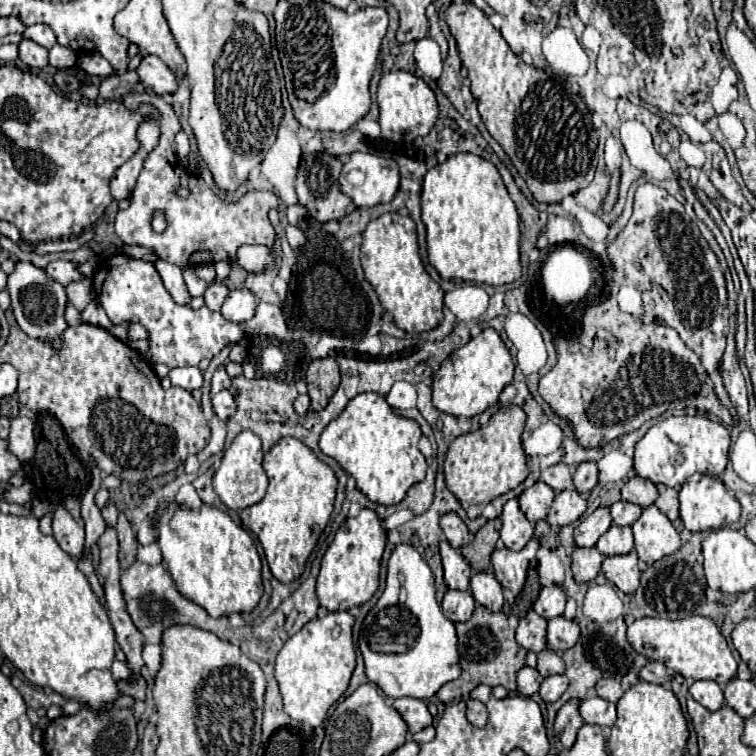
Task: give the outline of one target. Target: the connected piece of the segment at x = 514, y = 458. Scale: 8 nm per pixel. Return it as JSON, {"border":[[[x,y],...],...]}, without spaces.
{"border":[[[502,406],[486,426],[458,436],[446,454],[444,476],[448,490],[460,500],[468,518],[482,514],[482,508],[496,496],[516,488],[528,476],[526,452],[522,448],[522,430],[526,414],[520,406]]]}

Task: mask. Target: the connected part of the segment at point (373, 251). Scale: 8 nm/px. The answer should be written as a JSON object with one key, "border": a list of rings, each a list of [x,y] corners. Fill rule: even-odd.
{"border":[[[388,212],[374,218],[364,230],[360,260],[366,280],[378,292],[384,310],[394,316],[398,328],[406,330],[408,334],[418,334],[418,332],[428,332],[442,322],[444,290],[430,278],[430,274],[422,264],[416,224],[410,216]]]}

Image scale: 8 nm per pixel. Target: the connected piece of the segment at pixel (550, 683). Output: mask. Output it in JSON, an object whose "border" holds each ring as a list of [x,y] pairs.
{"border":[[[564,674],[560,676],[546,676],[544,682],[540,684],[538,694],[542,696],[544,702],[556,702],[568,688],[568,678]]]}

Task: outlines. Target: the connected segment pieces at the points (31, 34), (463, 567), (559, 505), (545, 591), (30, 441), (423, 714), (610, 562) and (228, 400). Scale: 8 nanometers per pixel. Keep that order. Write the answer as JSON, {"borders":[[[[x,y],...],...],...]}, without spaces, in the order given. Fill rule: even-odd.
{"borders":[[[[46,24],[28,26],[26,32],[24,32],[24,38],[34,40],[34,42],[38,42],[40,46],[44,46],[44,48],[48,48],[48,50],[50,50],[52,46],[56,46],[56,34],[54,34],[52,28],[48,28]]],[[[446,540],[440,542],[440,554],[444,564],[444,580],[452,590],[468,590],[472,568],[460,554],[460,550],[452,548]]],[[[562,490],[556,494],[554,504],[548,512],[548,522],[552,528],[560,528],[576,522],[586,510],[586,498],[576,490]]],[[[544,586],[540,590],[538,600],[534,602],[534,612],[540,614],[542,618],[550,620],[554,616],[562,616],[566,604],[566,594],[562,586]]],[[[26,416],[12,418],[10,436],[8,436],[8,450],[20,462],[27,462],[34,456],[36,445],[34,422],[30,418],[26,418]]],[[[396,698],[392,702],[392,706],[402,714],[402,718],[406,720],[408,724],[408,730],[414,734],[414,732],[420,732],[422,728],[430,726],[432,724],[432,714],[428,712],[428,706],[424,700],[418,700],[418,698]]],[[[636,552],[608,556],[602,562],[604,576],[616,584],[624,594],[634,594],[640,584],[640,568],[638,568],[638,556]]],[[[222,390],[216,396],[212,396],[212,408],[220,420],[228,420],[236,412],[236,402],[230,390]]]]}

